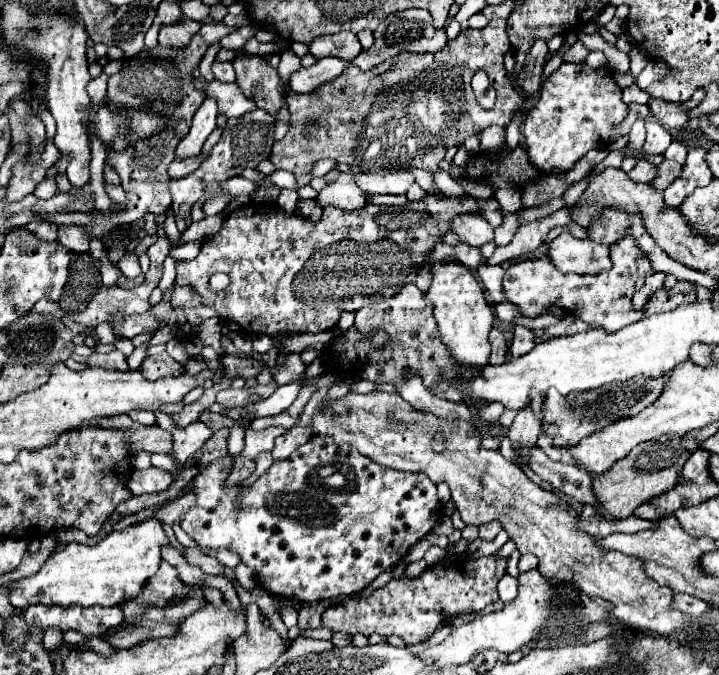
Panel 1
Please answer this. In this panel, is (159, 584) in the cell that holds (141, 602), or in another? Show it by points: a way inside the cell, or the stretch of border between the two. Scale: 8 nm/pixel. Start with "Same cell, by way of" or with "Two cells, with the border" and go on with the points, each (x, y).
Same cell, by way of (149, 592)

